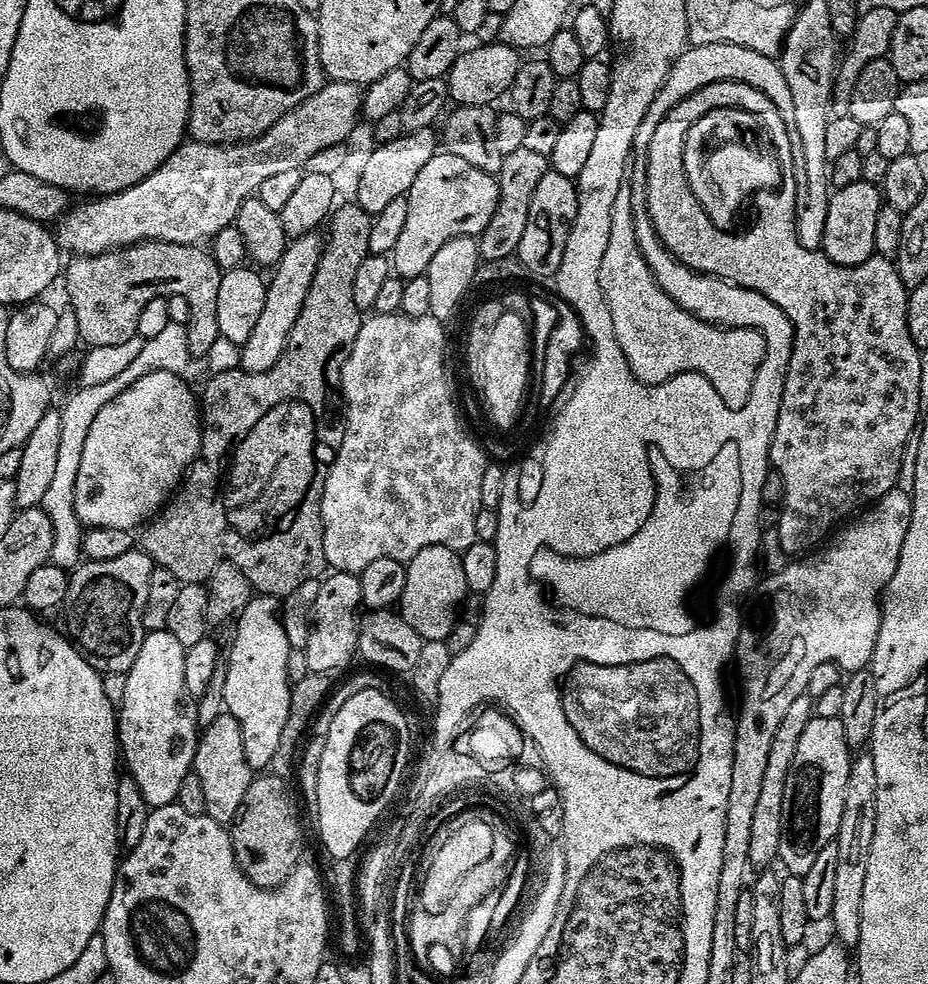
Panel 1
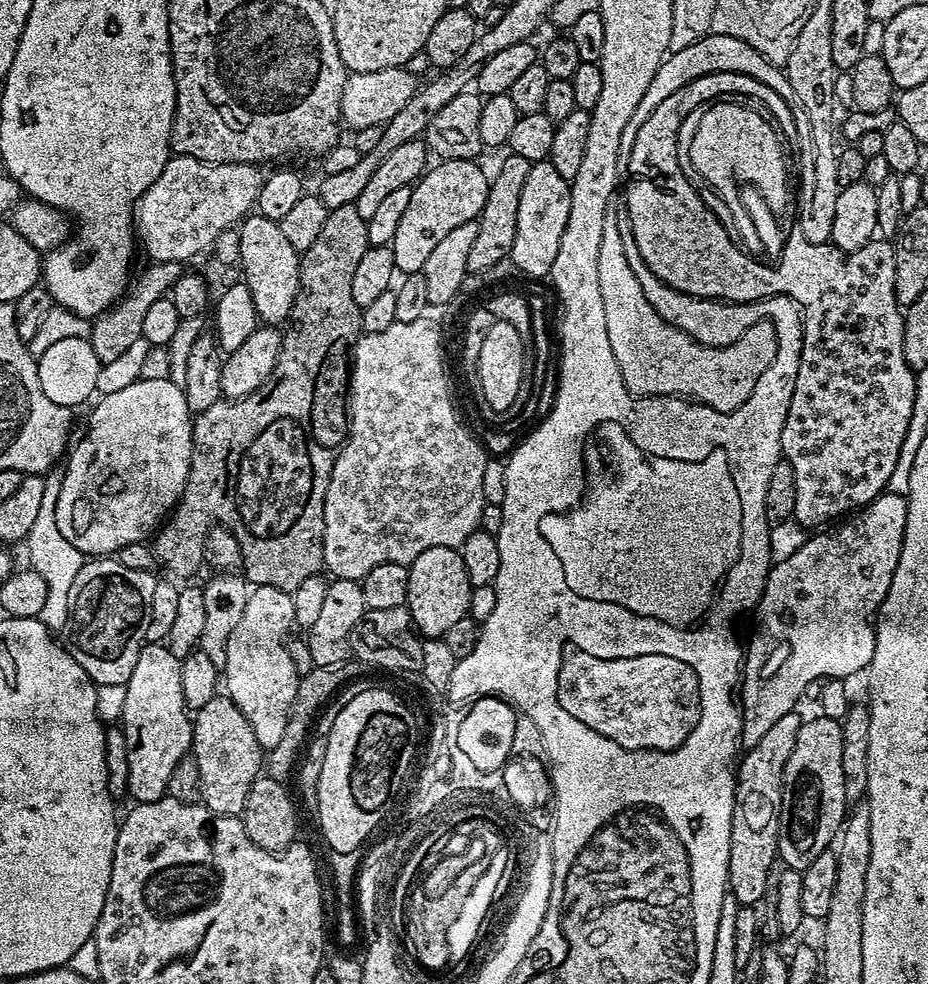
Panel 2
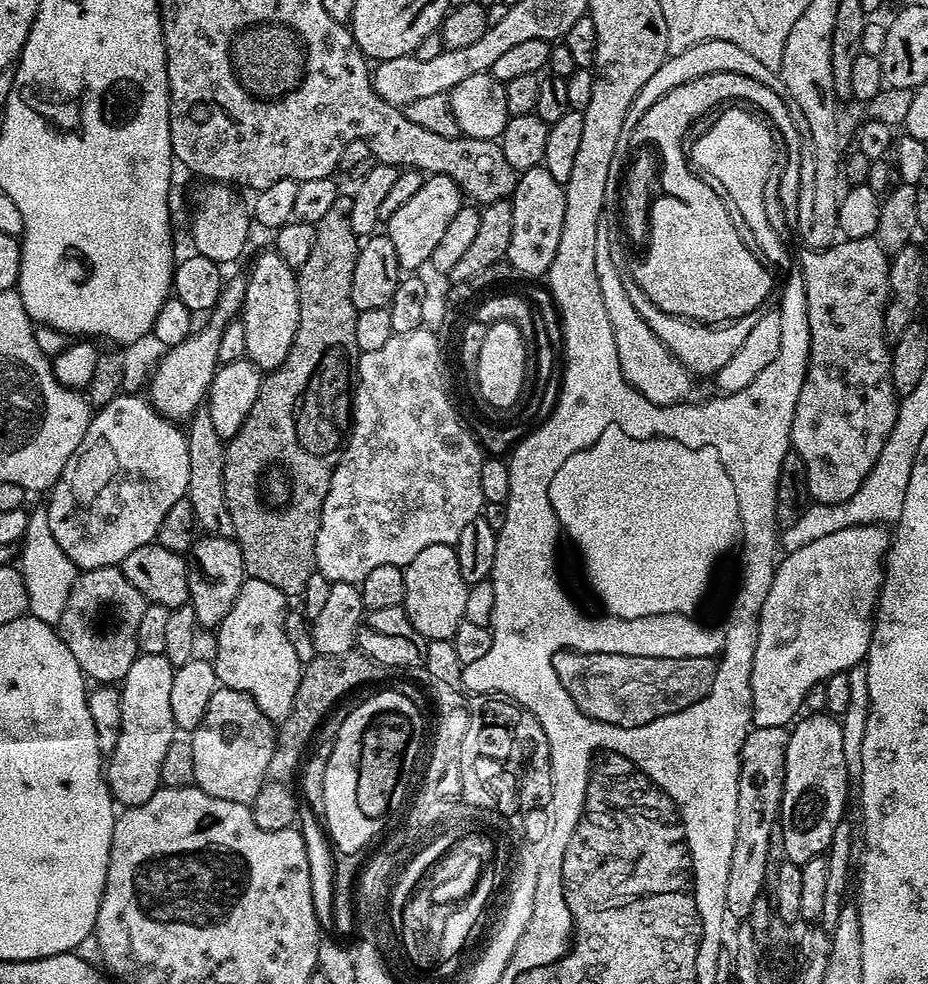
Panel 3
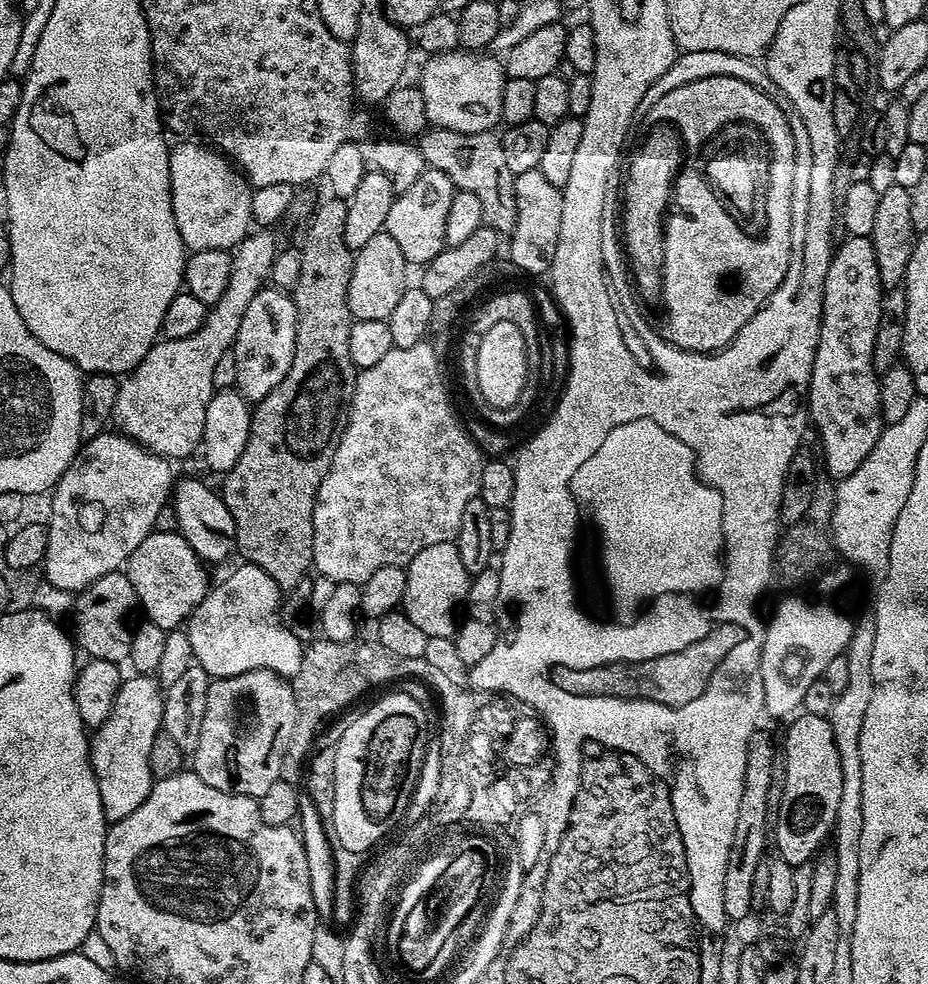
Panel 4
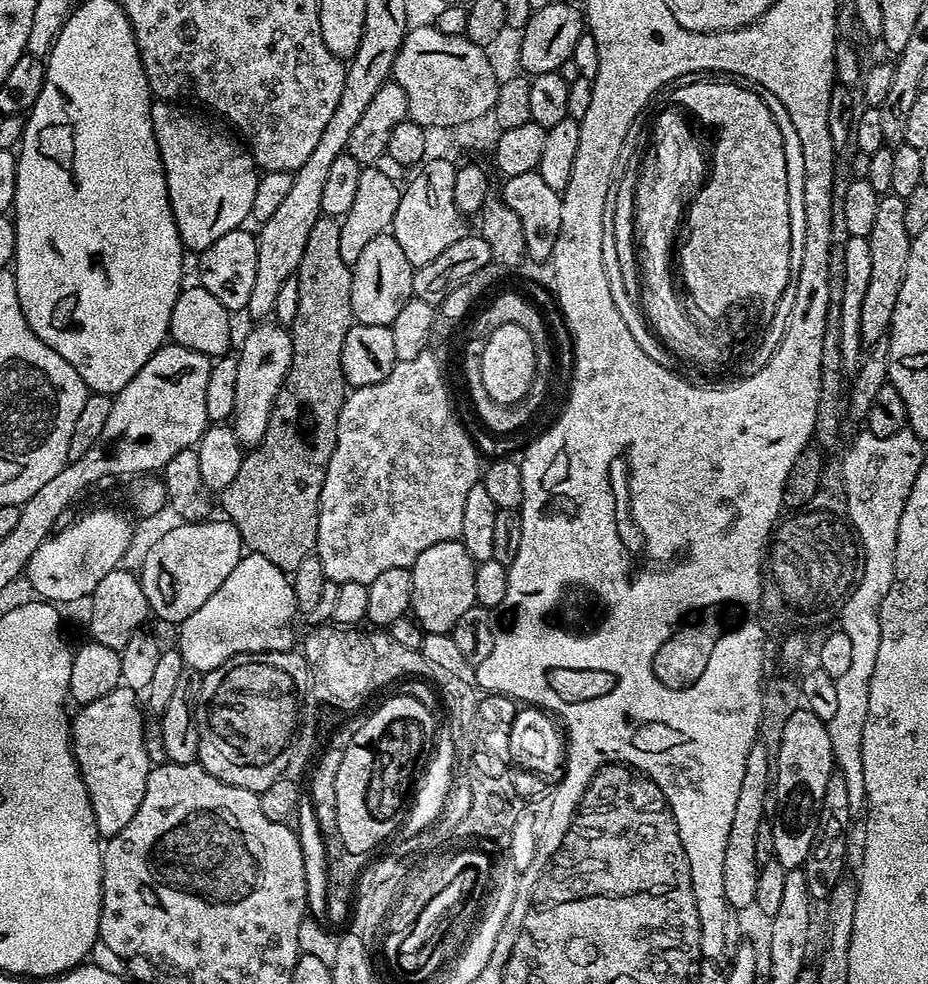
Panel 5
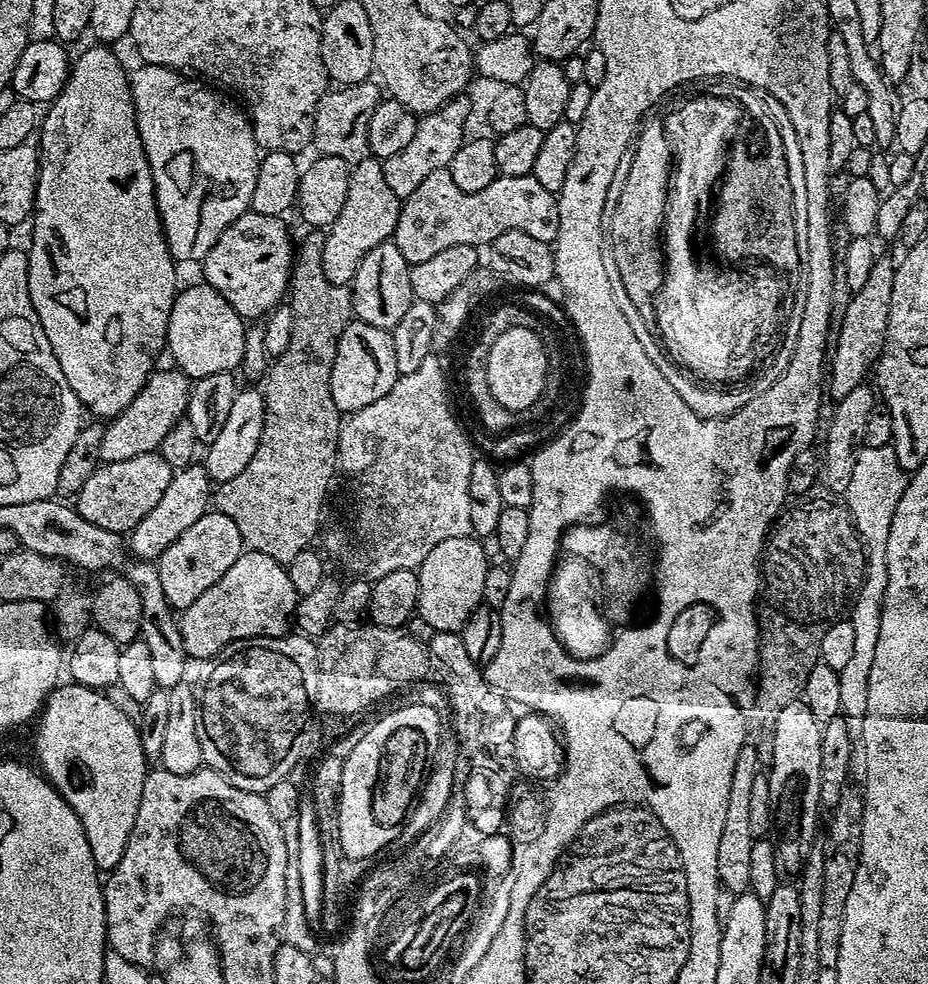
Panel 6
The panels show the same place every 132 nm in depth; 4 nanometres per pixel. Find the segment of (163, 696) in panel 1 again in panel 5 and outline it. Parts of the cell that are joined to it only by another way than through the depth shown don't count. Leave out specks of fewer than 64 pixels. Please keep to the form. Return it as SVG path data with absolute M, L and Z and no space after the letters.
M123 686L110 690L110 694L102 694L102 698L94 702L81 704L75 710L77 712L70 720L72 753L90 794L94 822L101 837L110 838L130 823L142 802L142 794L146 794L150 765L146 746L142 746L145 713L137 693Z

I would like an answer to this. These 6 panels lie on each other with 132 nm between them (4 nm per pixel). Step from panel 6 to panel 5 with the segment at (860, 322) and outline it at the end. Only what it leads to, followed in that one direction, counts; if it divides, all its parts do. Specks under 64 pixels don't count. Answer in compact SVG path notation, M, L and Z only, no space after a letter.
M881 195L878 215L874 217L874 230L868 235L870 242L870 286L866 298L862 298L862 322L860 338L871 346L887 337L892 327L892 311L898 302L898 290L902 290L902 278L906 278L906 258L910 258L912 237L906 230L906 206L903 196Z

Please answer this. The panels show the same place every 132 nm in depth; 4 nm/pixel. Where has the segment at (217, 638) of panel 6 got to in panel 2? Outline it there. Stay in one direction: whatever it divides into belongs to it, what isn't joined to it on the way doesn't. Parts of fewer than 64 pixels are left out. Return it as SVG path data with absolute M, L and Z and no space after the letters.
M255 585L246 598L246 610L234 634L230 634L230 646L226 646L226 666L222 669L222 684L229 700L246 714L246 722L254 729L261 749L278 746L286 730L288 715L296 697L298 677L285 644L288 627L294 624L292 593L274 586Z

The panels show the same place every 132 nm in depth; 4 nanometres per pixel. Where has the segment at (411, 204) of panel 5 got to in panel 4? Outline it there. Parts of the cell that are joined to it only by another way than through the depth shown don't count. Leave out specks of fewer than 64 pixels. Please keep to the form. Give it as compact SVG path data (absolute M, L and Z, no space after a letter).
M425 167L422 178L410 186L410 190L399 193L396 201L386 214L384 231L398 242L404 259L412 266L429 264L446 247L446 214L450 214L450 202L454 191L454 181L445 172L437 168Z

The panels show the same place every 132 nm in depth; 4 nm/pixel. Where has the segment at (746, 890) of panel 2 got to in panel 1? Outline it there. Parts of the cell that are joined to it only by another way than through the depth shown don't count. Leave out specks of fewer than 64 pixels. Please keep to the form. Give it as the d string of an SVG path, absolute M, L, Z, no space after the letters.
M805 694L794 698L794 703L786 709L782 722L778 722L778 730L774 730L774 742L770 745L770 758L766 761L766 774L762 777L762 791L758 803L754 805L754 819L750 829L749 865L756 870L769 867L771 860L779 857L778 842L782 838L782 794L786 790L786 774L790 770L790 762L794 762L794 749L798 747L798 738L806 722L814 714L814 700Z

